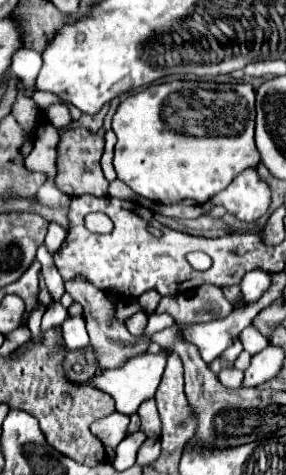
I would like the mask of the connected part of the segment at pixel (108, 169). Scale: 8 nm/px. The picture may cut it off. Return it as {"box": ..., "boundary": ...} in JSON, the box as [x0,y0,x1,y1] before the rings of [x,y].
{"box":[100,130,117,182],"boundary":[[[108,130],[108,132],[105,133],[104,138],[105,146],[100,164],[106,179],[110,182],[117,178],[117,174],[112,163],[116,136],[114,136],[114,132],[112,132],[112,130]]]}

